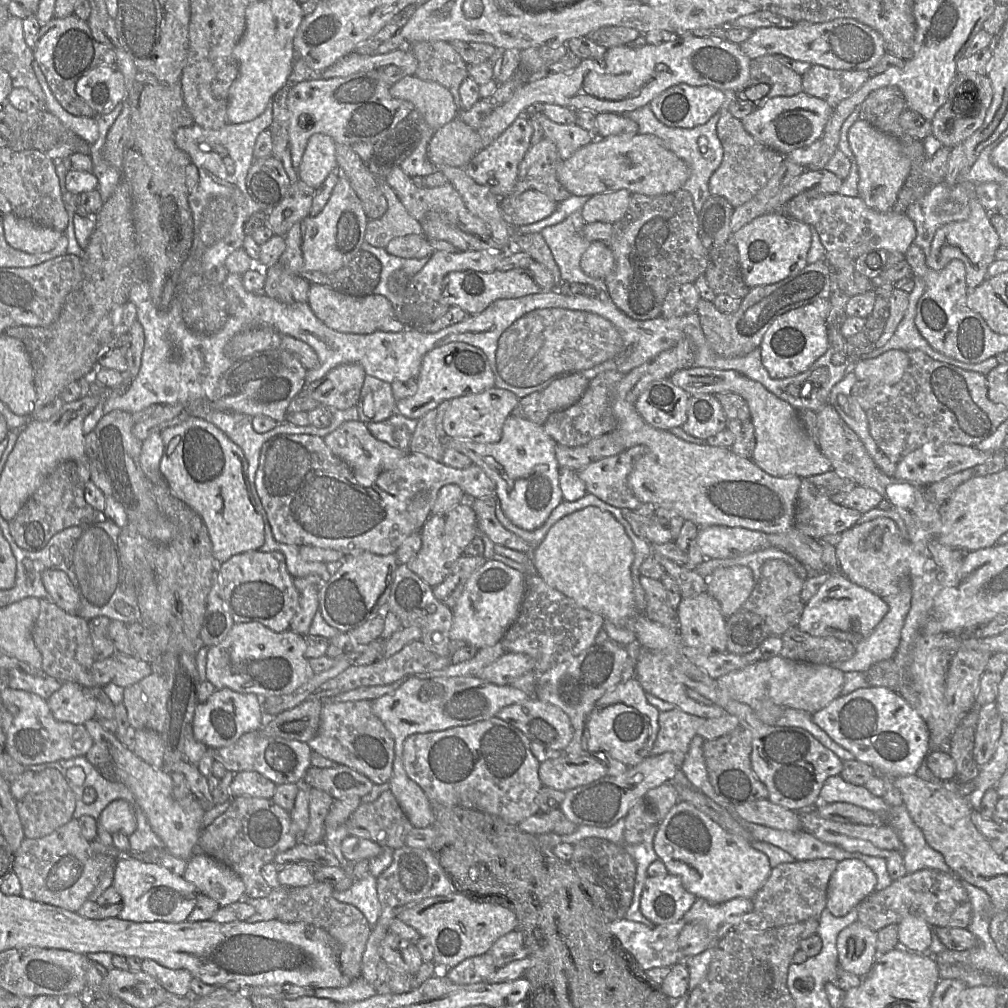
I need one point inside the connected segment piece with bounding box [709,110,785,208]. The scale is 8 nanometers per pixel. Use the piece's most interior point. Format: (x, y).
(747, 165)

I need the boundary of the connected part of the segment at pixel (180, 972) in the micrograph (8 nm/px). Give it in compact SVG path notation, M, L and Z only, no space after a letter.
M141 960L141 970L153 978L168 992L178 996L192 995L190 981L193 976L185 969L170 969L154 960Z

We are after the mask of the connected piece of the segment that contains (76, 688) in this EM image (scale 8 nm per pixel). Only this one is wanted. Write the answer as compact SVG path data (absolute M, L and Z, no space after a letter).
M61 682L59 690L55 691L49 699L48 706L53 717L60 722L70 722L76 725L83 724L96 717L96 703L88 691L76 682Z

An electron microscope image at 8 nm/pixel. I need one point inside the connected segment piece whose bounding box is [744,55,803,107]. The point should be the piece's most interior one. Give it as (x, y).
(783, 81)

